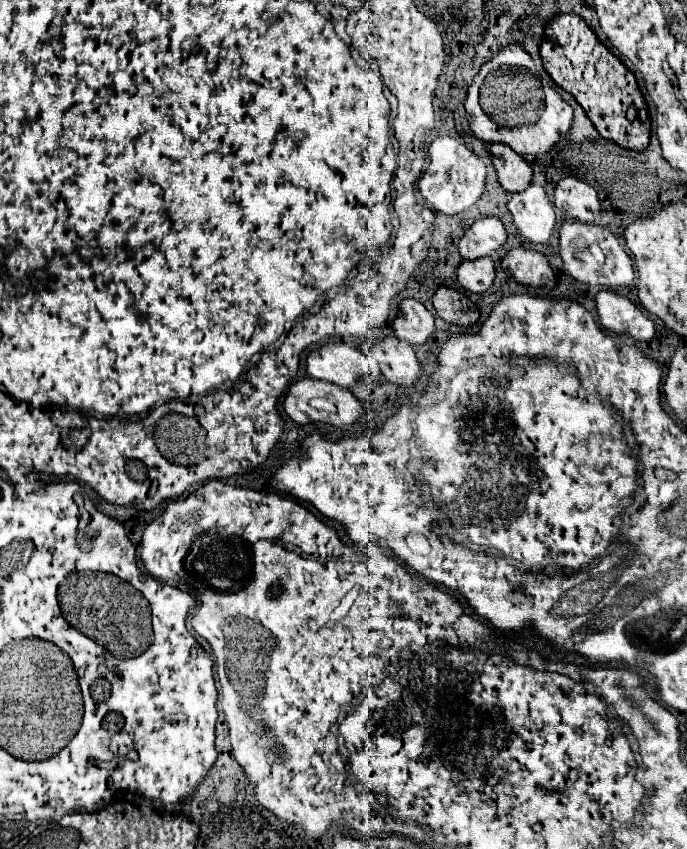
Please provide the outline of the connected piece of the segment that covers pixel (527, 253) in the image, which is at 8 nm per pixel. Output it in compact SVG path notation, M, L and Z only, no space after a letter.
M513 248L505 254L505 258L501 260L501 268L509 270L509 274L523 286L555 286L555 276L553 270L547 262L547 258L541 252L529 250L529 248Z

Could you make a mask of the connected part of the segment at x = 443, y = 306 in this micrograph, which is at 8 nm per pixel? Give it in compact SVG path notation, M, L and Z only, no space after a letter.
M441 286L435 296L433 296L433 308L437 314L449 322L449 324L459 324L459 326L473 326L479 318L477 306L461 292Z

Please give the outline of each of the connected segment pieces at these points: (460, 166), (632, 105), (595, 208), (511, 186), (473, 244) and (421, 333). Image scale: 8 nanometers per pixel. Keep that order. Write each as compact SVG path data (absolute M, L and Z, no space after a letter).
M435 138L429 148L429 166L419 180L419 192L425 202L447 216L459 214L473 206L485 188L485 164L463 142L455 138Z
M553 16L545 26L539 52L545 72L555 80L557 86L575 96L603 138L631 150L647 148L651 120L637 80L633 72L629 72L623 62L595 38L595 32L585 24L581 16Z
M561 178L555 186L553 204L579 222L595 222L601 216L597 190L579 178Z
M491 144L489 152L493 158L493 166L497 170L499 184L507 192L525 190L533 178L531 164L525 158L521 158L517 152L513 152L509 146L503 146L503 144Z
M487 216L473 222L473 226L459 240L459 254L465 260L475 260L483 256L491 256L491 252L499 250L507 240L505 226L499 218Z
M403 298L391 328L399 340L407 340L411 344L423 344L435 332L433 314L419 300Z

